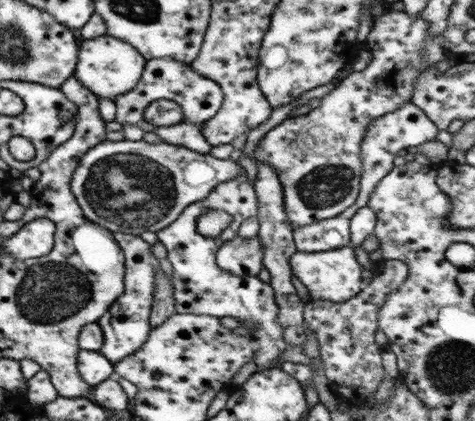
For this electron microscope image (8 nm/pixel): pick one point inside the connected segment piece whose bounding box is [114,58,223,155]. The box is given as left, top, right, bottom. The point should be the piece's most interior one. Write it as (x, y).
(199, 97)

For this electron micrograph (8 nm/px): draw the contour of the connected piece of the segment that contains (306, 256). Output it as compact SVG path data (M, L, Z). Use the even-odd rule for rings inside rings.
M349 245L326 252L298 252L289 260L293 274L300 279L311 294L312 300L324 299L341 303L356 296L364 287L362 265L356 261L355 252Z

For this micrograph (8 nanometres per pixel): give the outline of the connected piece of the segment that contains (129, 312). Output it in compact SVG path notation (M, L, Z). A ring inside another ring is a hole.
M113 232L113 237L124 253L125 289L97 322L103 332L103 344L99 353L112 364L116 364L129 355L134 355L134 352L142 348L148 339L151 332L149 318L153 301L153 284L156 269L160 266L159 259L151 253L151 244L140 235Z

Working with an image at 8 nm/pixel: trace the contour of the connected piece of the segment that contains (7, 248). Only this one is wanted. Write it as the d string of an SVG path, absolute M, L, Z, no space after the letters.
M33 220L3 240L3 252L19 261L46 256L53 249L55 231L51 220Z

